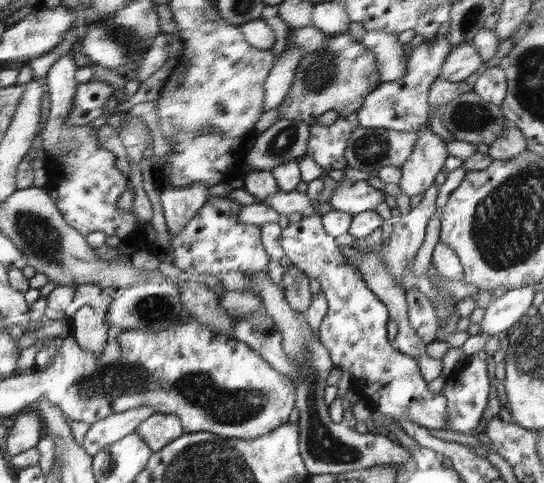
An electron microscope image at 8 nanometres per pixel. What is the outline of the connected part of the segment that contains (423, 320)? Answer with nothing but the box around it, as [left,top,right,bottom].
[406,288,439,342]

